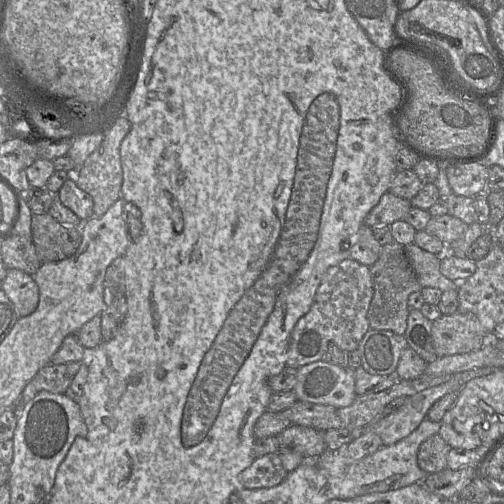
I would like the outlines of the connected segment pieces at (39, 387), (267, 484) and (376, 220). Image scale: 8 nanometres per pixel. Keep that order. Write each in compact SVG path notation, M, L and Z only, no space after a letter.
M81 363L48 364L41 368L25 386L20 397L20 405L25 405L41 391L65 394Z
M268 453L255 458L240 474L240 487L247 489L270 488L280 484L288 472L279 453Z
M387 191L377 205L368 212L364 218L364 224L369 227L390 226L393 222L402 219L410 207L410 200Z

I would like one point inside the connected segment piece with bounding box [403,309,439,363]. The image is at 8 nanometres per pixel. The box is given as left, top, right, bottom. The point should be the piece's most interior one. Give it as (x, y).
(418, 335)

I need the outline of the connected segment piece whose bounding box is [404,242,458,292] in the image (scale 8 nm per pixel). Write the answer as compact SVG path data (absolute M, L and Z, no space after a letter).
M413 242L405 245L404 249L422 288L433 287L442 292L457 289L458 283L448 279L440 271L442 255L423 250Z

